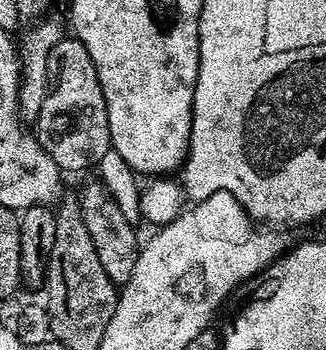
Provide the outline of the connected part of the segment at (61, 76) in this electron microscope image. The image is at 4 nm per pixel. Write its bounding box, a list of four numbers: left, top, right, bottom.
[33,35,112,175]

